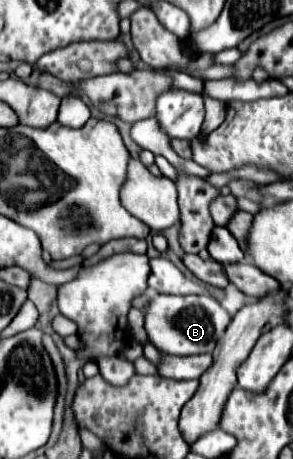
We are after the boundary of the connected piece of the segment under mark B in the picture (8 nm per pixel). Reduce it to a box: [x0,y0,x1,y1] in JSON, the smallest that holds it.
[144,295,230,355]

